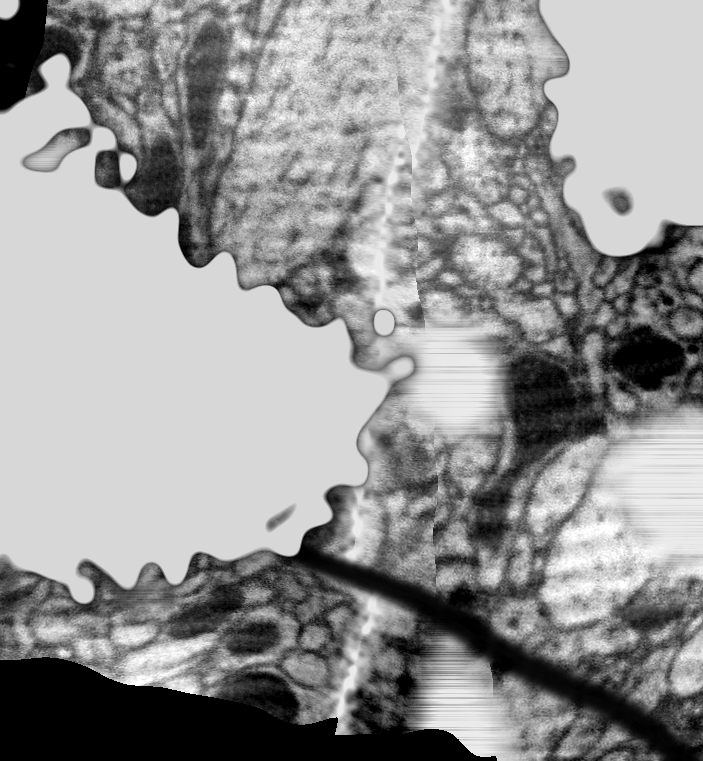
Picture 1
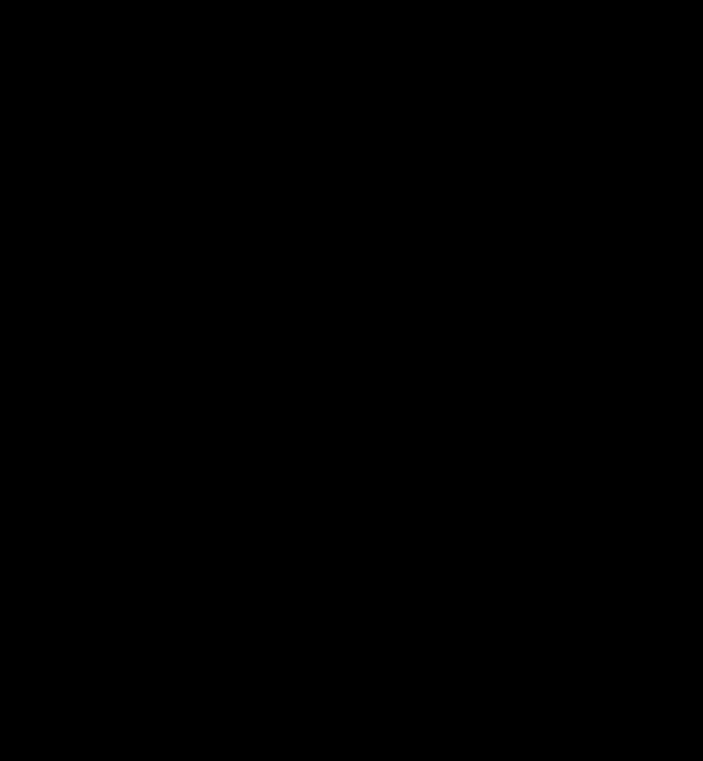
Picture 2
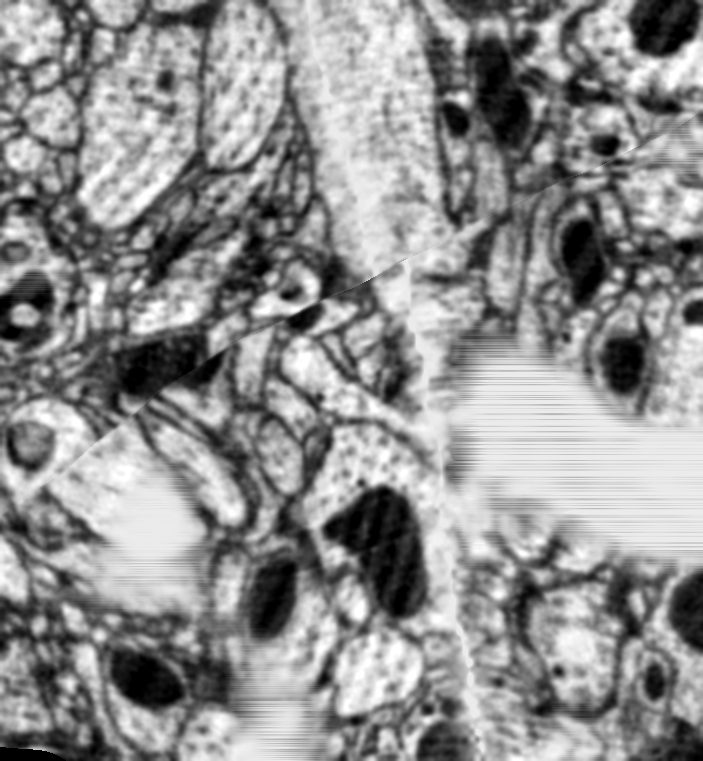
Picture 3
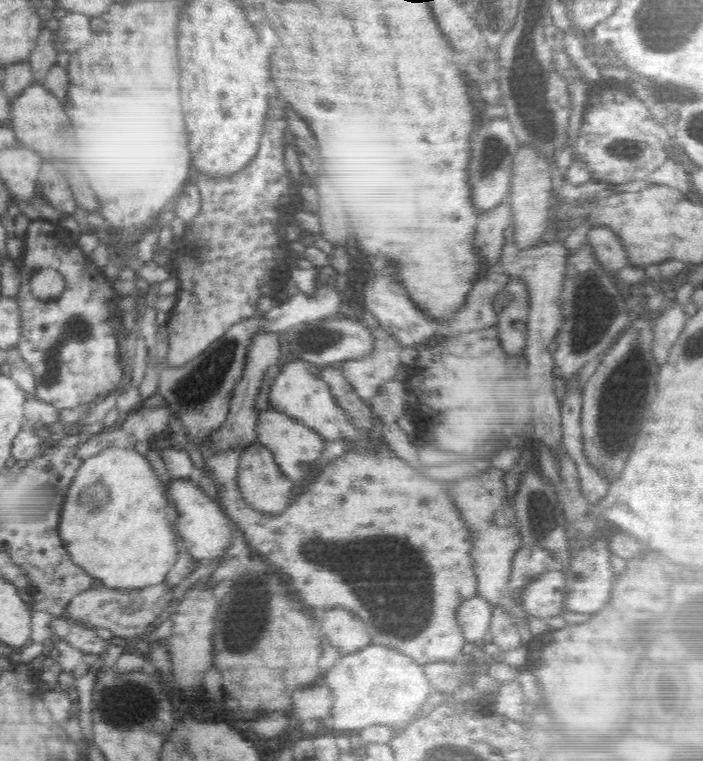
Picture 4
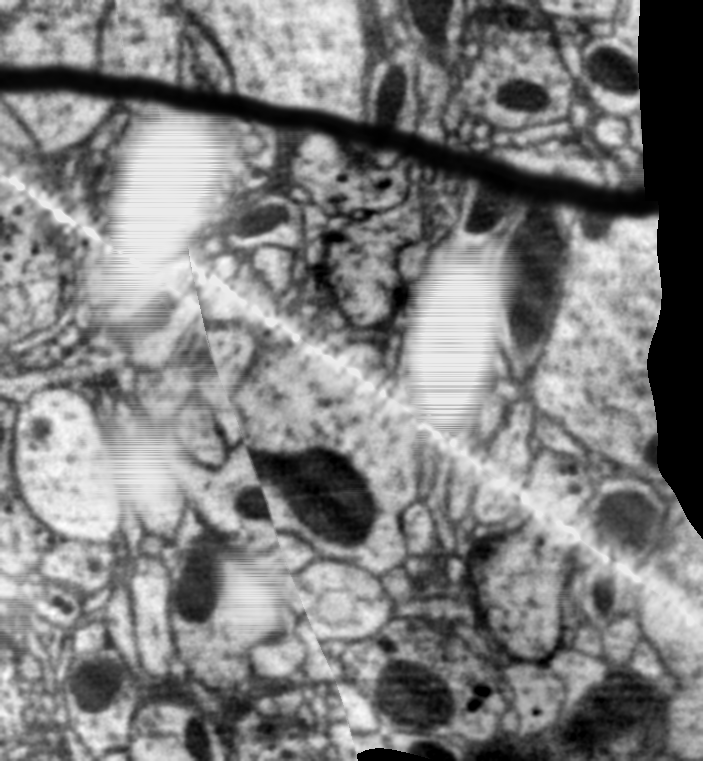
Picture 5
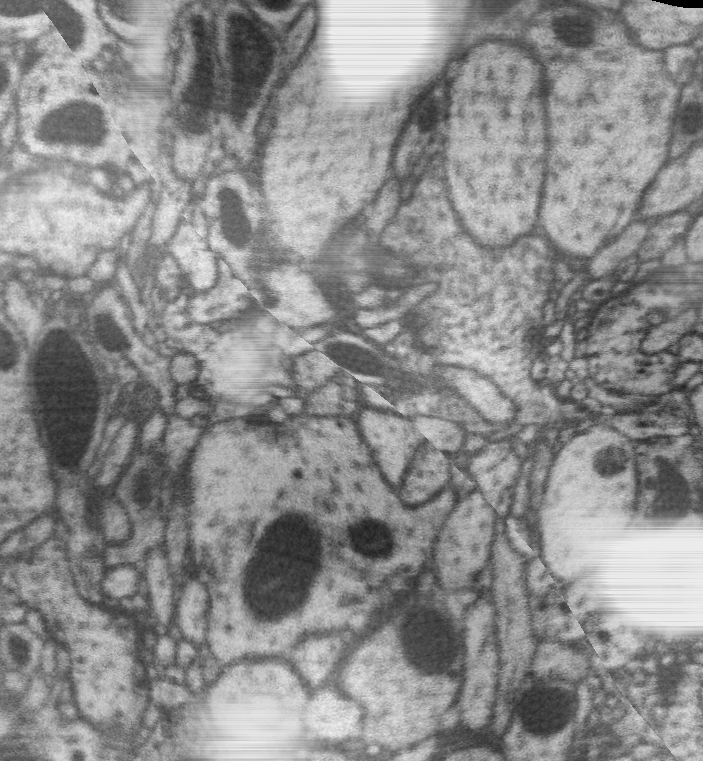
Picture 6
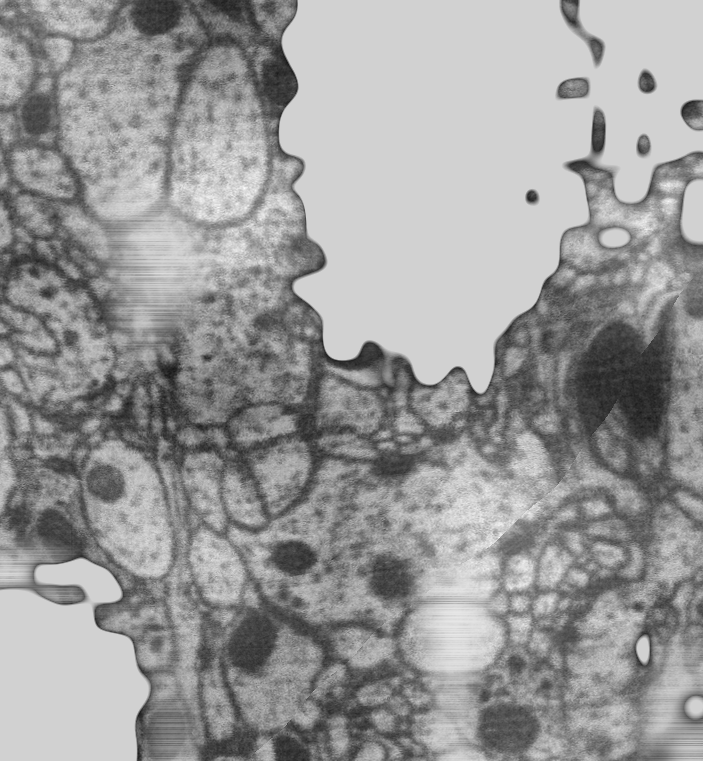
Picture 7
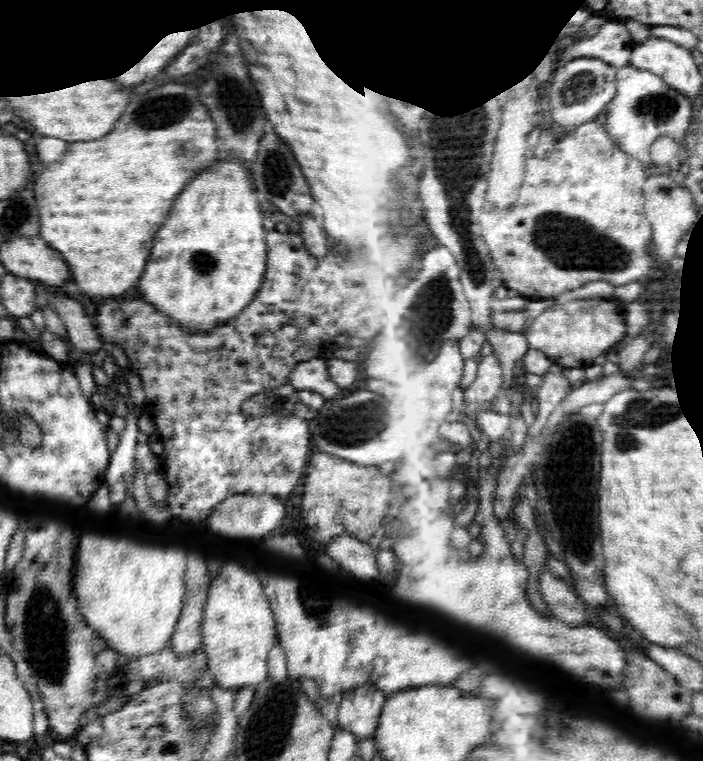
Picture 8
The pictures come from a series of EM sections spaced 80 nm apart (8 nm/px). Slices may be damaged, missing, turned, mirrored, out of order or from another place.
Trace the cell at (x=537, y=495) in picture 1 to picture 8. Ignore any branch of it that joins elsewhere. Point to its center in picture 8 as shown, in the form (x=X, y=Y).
(x=238, y=628)

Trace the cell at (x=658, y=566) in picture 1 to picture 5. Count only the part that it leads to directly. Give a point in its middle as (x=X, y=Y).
(x=63, y=466)

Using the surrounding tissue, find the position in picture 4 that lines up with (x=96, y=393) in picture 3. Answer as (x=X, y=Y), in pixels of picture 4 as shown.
(x=154, y=439)

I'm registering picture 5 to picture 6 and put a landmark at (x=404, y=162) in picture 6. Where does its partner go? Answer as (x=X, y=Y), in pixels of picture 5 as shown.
(x=219, y=70)

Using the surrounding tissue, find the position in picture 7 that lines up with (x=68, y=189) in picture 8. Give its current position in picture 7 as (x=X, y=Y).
(x=84, y=95)

